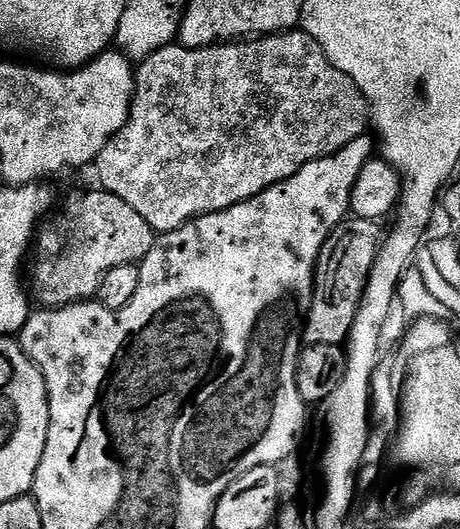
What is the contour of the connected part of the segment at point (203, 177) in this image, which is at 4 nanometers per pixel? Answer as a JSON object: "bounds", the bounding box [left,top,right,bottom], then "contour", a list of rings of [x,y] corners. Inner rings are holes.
{"bounds":[95,30,370,233],"contour":[[[303,30],[274,32],[271,36],[213,44],[210,48],[182,48],[180,43],[174,42],[136,65],[133,77],[133,101],[129,107],[127,122],[123,130],[119,130],[119,134],[115,134],[111,142],[103,146],[95,161],[97,180],[101,183],[98,185],[104,191],[115,194],[115,198],[123,198],[123,202],[127,202],[127,206],[131,206],[135,214],[140,214],[153,227],[154,233],[179,230],[179,226],[203,214],[227,210],[239,202],[247,202],[247,198],[255,198],[255,194],[263,194],[263,190],[291,178],[291,174],[307,166],[307,162],[335,155],[339,150],[343,150],[343,146],[347,146],[347,142],[355,142],[355,138],[366,135],[370,124],[369,104],[359,90],[359,86],[355,86],[355,82],[351,82],[351,78],[347,78],[343,70],[331,66],[319,42],[315,42],[315,38],[311,38]]]}

